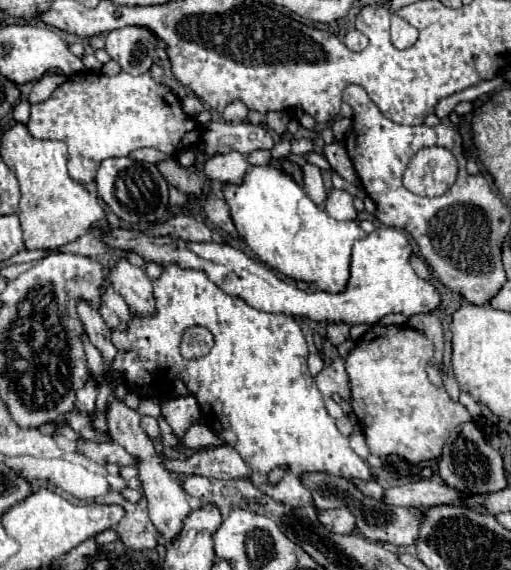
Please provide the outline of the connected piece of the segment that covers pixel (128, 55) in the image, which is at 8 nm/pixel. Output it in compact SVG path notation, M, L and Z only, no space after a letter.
M127 26L121 30L113 30L105 38L107 54L121 64L121 68L133 76L139 76L149 70L155 58L157 38L137 26Z

